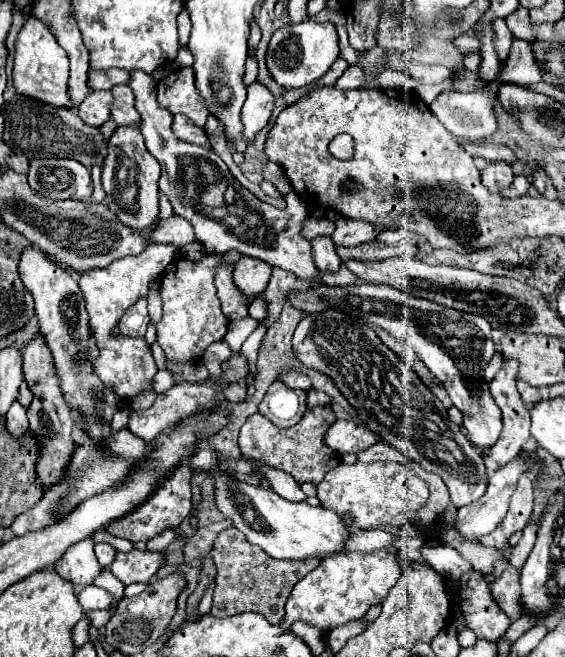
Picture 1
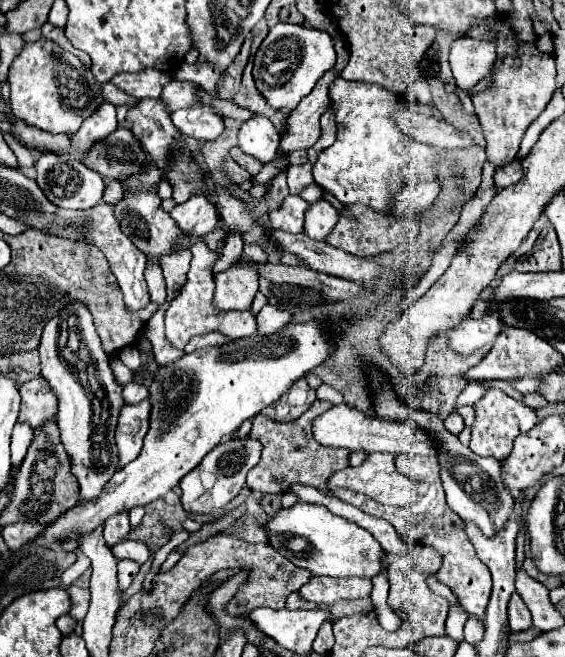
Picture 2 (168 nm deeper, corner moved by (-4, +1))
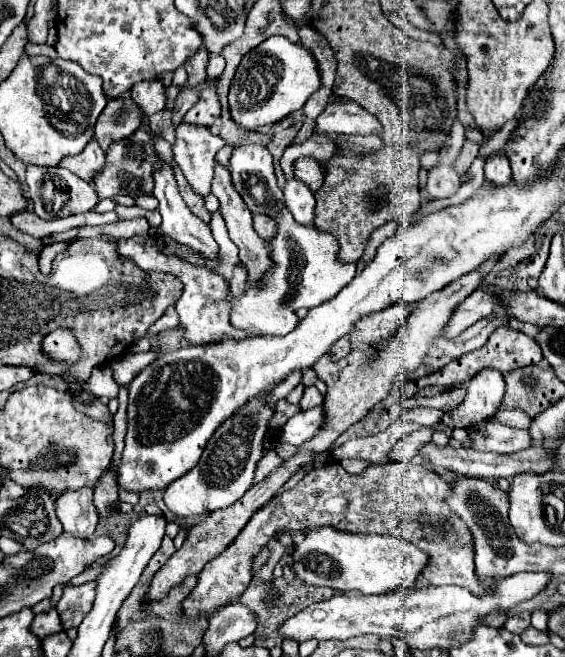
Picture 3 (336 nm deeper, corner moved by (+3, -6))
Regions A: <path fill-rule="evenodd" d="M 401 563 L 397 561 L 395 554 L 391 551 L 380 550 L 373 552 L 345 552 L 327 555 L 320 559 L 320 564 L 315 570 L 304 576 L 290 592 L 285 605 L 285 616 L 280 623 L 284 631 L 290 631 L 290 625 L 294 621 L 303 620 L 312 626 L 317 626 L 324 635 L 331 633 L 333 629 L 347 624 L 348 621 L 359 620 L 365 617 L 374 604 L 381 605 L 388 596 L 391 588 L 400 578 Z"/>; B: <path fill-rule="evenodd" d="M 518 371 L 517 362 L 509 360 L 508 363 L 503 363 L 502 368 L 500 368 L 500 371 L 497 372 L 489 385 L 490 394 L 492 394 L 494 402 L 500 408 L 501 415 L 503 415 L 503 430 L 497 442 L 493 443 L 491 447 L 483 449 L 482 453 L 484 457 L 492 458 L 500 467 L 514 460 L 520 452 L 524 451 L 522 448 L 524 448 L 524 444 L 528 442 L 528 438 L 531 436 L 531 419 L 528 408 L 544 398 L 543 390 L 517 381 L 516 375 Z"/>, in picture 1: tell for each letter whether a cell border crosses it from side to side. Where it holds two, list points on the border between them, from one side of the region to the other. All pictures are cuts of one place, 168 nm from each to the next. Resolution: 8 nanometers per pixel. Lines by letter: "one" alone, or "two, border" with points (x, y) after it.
A: one
B: two, border (517, 381), (516, 389), (528, 407)

